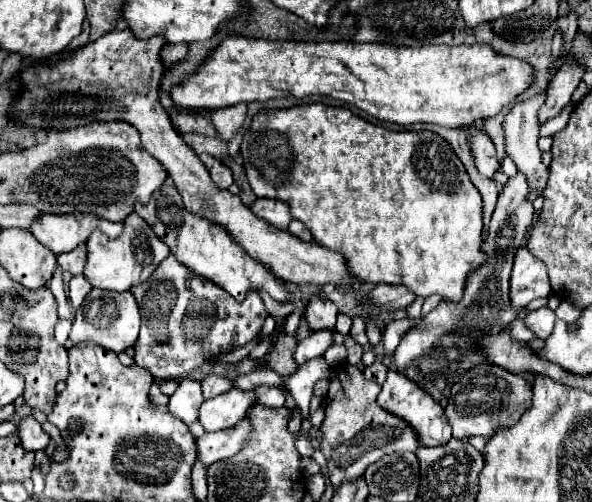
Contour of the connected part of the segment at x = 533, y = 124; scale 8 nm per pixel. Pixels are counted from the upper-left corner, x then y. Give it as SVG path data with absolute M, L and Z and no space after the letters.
M541 91L539 95L535 95L533 99L529 101L523 101L523 103L517 103L513 105L513 109L505 115L505 121L503 121L503 131L505 131L505 145L507 145L507 153L505 159L501 161L501 173L513 177L519 171L523 171L529 179L529 187L531 189L543 189L545 183L547 183L547 177L549 177L549 171L547 167L543 165L541 161L541 151L537 147L537 139L539 139L539 127L537 127L537 111L539 107L545 103L545 97L547 97L547 91Z

